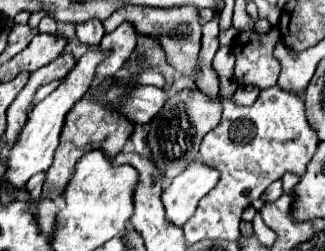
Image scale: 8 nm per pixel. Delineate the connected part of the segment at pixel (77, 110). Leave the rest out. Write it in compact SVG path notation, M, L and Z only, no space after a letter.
M89 97L79 99L71 111L65 117L63 123L63 131L61 131L61 141L59 147L55 149L55 159L51 169L45 175L45 183L43 183L43 197L49 199L57 199L63 193L63 187L67 185L67 179L71 179L71 173L75 171L77 161L93 149L99 149L105 153L107 159L115 157L127 143L129 133L133 129L133 123L127 117L119 117L119 113L111 113L111 109L107 109L105 105L99 105L97 101L91 101Z

